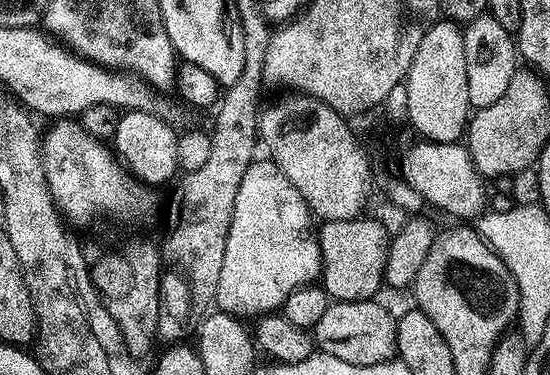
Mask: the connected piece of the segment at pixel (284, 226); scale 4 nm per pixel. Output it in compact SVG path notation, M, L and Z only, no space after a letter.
M270 158L253 159L252 164L242 174L242 186L238 186L238 198L234 198L232 225L226 238L226 254L222 258L222 274L218 274L218 290L215 307L229 316L261 318L283 309L286 298L294 294L296 288L315 285L321 279L320 241L314 231L314 217L308 211L302 194L282 174L280 167Z

